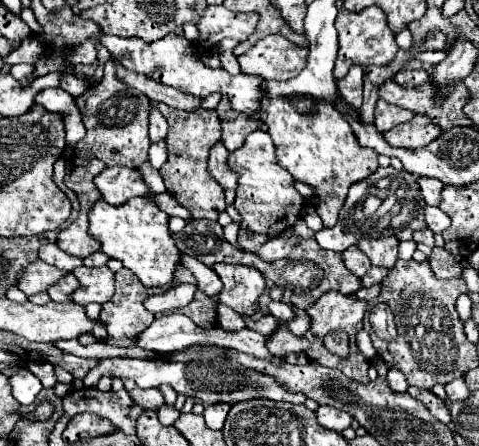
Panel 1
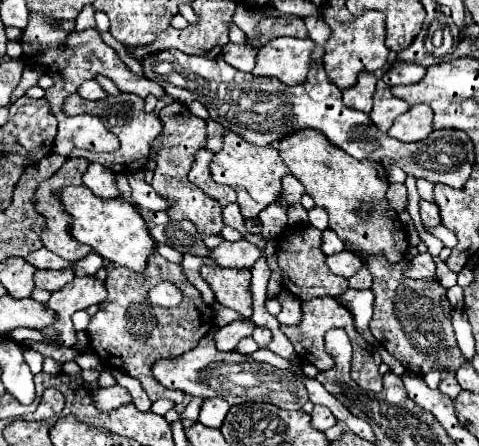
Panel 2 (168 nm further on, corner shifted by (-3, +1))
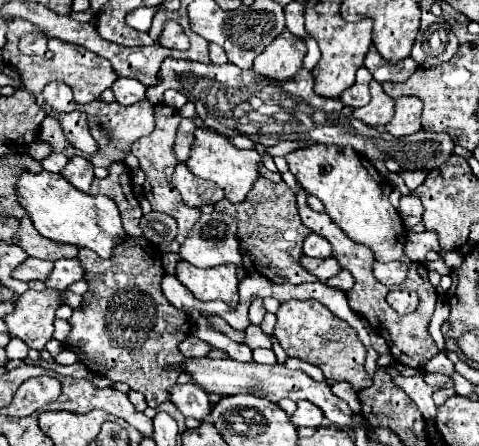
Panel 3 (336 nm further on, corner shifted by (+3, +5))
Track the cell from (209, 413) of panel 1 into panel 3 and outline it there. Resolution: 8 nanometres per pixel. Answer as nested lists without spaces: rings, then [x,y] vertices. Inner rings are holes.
[[[174,384],[168,388],[168,400],[184,414],[196,420],[204,420],[212,410],[208,394],[196,384]]]

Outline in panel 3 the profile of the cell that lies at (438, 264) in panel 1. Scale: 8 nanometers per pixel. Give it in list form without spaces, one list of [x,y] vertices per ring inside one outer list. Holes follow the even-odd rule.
[[[374,262],[372,264],[372,274],[378,282],[382,282],[384,286],[398,286],[404,282],[408,272],[408,264],[402,262],[390,262],[390,264],[382,264],[382,262]]]

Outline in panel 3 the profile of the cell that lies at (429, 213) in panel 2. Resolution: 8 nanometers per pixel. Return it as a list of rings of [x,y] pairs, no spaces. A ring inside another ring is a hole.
[[[414,194],[402,196],[398,212],[400,212],[402,218],[406,218],[406,216],[422,216],[422,202]]]

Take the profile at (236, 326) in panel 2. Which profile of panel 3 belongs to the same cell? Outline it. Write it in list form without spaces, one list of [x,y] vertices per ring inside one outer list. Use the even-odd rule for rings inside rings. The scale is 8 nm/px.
[[[190,334],[182,344],[178,344],[178,350],[186,358],[202,358],[202,356],[208,356],[212,346],[202,342],[202,340],[198,340],[194,334]]]

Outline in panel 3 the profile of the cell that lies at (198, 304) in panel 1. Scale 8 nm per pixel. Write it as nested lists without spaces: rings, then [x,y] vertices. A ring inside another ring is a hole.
[[[126,238],[106,260],[94,256],[88,248],[80,248],[78,260],[84,268],[84,280],[90,284],[88,292],[82,296],[82,306],[68,318],[72,330],[66,338],[66,348],[72,350],[90,372],[106,376],[112,382],[126,382],[132,390],[144,394],[150,408],[156,408],[166,402],[166,388],[182,374],[186,358],[178,352],[178,344],[186,340],[192,328],[192,320],[182,310],[174,308],[160,290],[164,270],[156,256],[156,248],[146,238]]]

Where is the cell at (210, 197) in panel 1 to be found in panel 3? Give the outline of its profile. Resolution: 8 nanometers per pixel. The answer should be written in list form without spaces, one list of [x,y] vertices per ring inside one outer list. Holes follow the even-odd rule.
[[[158,104],[158,106],[154,106],[154,110],[156,110],[156,128],[154,128],[154,132],[144,136],[144,138],[140,138],[140,140],[136,140],[130,146],[130,150],[140,160],[140,168],[146,174],[146,182],[142,186],[144,188],[144,196],[150,200],[152,210],[166,212],[166,214],[170,214],[176,220],[176,224],[178,224],[176,242],[182,244],[182,240],[186,238],[186,232],[190,232],[190,228],[200,218],[200,210],[198,208],[190,208],[190,206],[182,204],[182,198],[178,196],[178,190],[172,186],[172,180],[170,180],[170,176],[174,172],[174,166],[176,166],[176,156],[172,152],[174,136],[176,136],[176,128],[178,128],[182,118],[180,118],[180,114],[174,108],[170,108],[166,104]]]

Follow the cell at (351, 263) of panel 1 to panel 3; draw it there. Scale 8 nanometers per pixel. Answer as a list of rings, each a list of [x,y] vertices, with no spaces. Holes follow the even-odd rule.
[[[302,256],[302,258],[300,258],[300,266],[302,266],[306,272],[310,272],[312,276],[316,276],[320,282],[326,282],[328,278],[332,278],[334,274],[340,272],[338,262],[336,262],[332,256],[326,258],[326,260],[314,260],[314,258]]]

